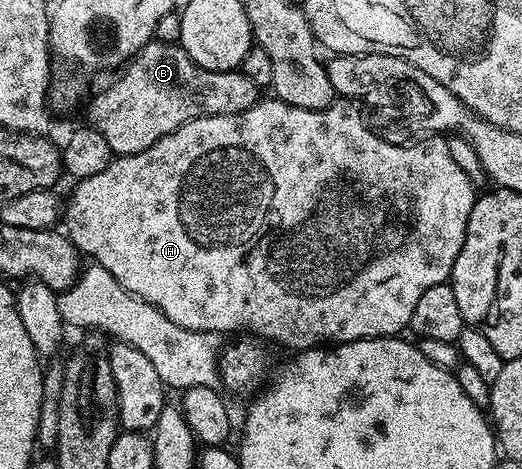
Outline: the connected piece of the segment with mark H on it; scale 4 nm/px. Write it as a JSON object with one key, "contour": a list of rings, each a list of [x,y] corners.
{"contour":[[[263,97],[260,98],[259,102],[241,113],[233,113],[232,115],[206,115],[200,119],[189,121],[185,125],[173,129],[173,133],[169,133],[165,137],[158,139],[153,145],[149,145],[149,149],[145,149],[136,155],[121,155],[112,158],[111,164],[105,169],[101,169],[101,173],[93,173],[93,177],[78,180],[74,184],[75,188],[71,191],[71,200],[68,203],[66,200],[65,203],[65,223],[67,219],[65,234],[80,253],[84,256],[92,255],[93,258],[91,259],[96,264],[107,269],[129,294],[133,294],[137,298],[148,302],[149,305],[155,306],[170,321],[175,322],[177,326],[183,326],[185,329],[216,331],[220,333],[227,333],[227,331],[250,333],[260,340],[268,341],[267,339],[272,339],[273,342],[280,343],[283,347],[295,347],[294,349],[348,343],[349,341],[357,341],[358,339],[386,339],[388,337],[395,337],[403,333],[403,331],[406,332],[408,330],[411,318],[413,317],[413,309],[417,309],[417,301],[421,301],[421,296],[425,293],[425,289],[433,289],[433,285],[441,285],[450,280],[453,261],[457,261],[457,253],[461,253],[461,245],[465,239],[465,229],[469,223],[469,213],[473,209],[477,198],[477,190],[475,191],[474,185],[471,184],[474,183],[472,176],[467,175],[465,169],[461,169],[461,165],[457,165],[457,161],[453,161],[451,148],[446,142],[442,143],[443,141],[439,137],[432,138],[430,141],[415,141],[410,145],[385,141],[378,133],[372,130],[368,120],[365,118],[364,112],[351,101],[336,101],[328,105],[325,109],[314,111],[313,109],[297,109],[293,105],[282,103],[280,99],[274,97],[268,97],[268,99],[267,97]]]}

